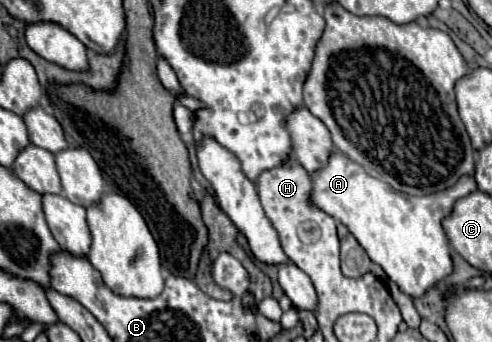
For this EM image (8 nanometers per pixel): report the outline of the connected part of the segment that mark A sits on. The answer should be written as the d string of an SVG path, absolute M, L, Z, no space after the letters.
M336 152L330 156L324 168L312 174L312 182L312 202L334 220L342 222L366 250L370 260L376 262L386 272L386 276L396 282L398 288L410 298L422 298L428 288L452 274L454 262L442 220L452 214L456 200L476 190L476 180L472 176L462 176L452 188L444 192L408 196L396 192L384 180L366 174L360 164Z

